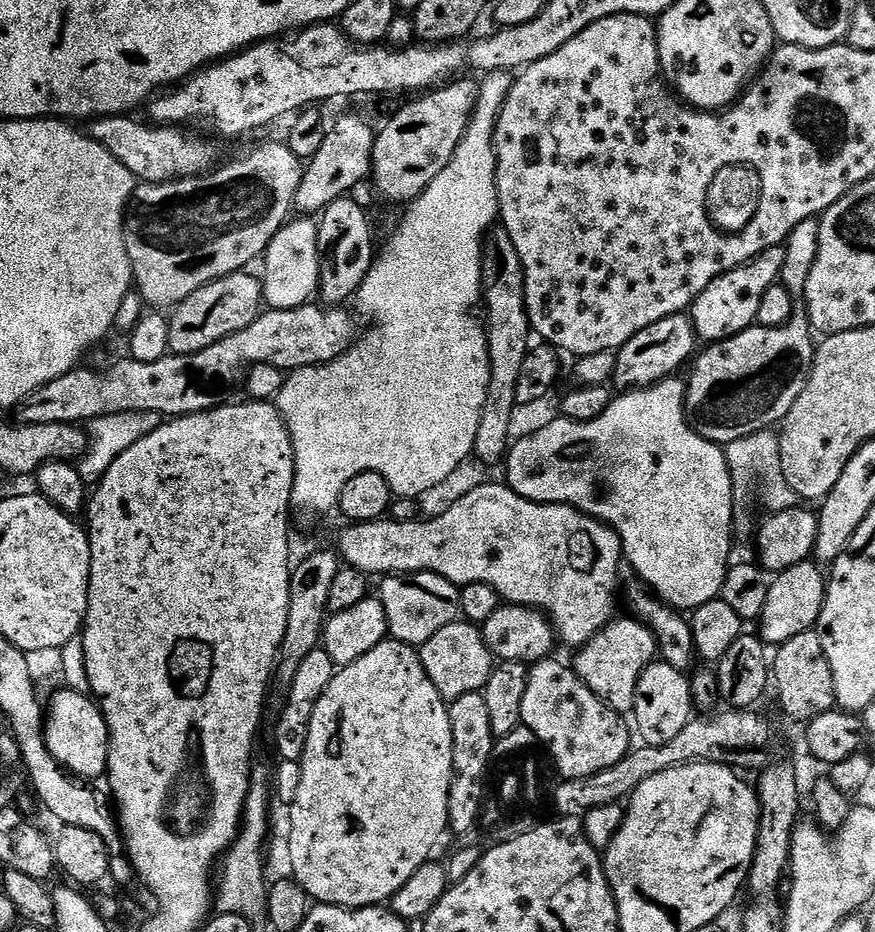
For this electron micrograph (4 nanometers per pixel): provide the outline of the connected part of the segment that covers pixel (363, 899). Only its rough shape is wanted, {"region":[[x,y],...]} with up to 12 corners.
{"region":[[385,638],[311,705],[288,864],[391,901],[449,831],[449,705]]}

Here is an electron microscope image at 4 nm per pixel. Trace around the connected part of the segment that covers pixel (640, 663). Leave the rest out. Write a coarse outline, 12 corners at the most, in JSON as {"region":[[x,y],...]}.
{"region":[[613,619],[575,653],[576,677],[631,713],[656,635]]}

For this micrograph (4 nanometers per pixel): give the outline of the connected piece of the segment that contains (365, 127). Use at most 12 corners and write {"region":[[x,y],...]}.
{"region":[[340,116],[307,161],[294,205],[320,214],[367,181],[376,132]]}

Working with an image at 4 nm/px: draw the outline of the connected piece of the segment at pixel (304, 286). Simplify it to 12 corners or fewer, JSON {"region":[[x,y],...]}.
{"region":[[289,219],[262,257],[264,304],[320,291],[317,221]]}

